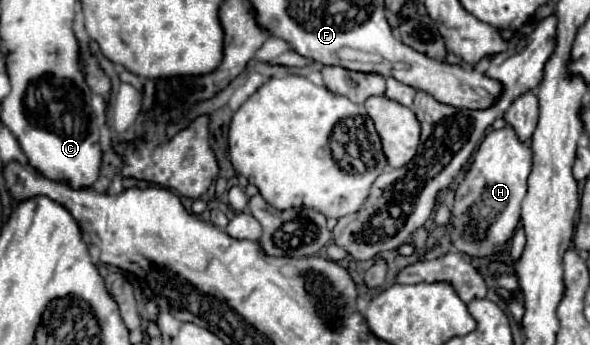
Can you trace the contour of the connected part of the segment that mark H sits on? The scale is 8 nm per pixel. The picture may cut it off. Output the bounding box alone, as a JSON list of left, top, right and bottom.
[450,126,532,258]

